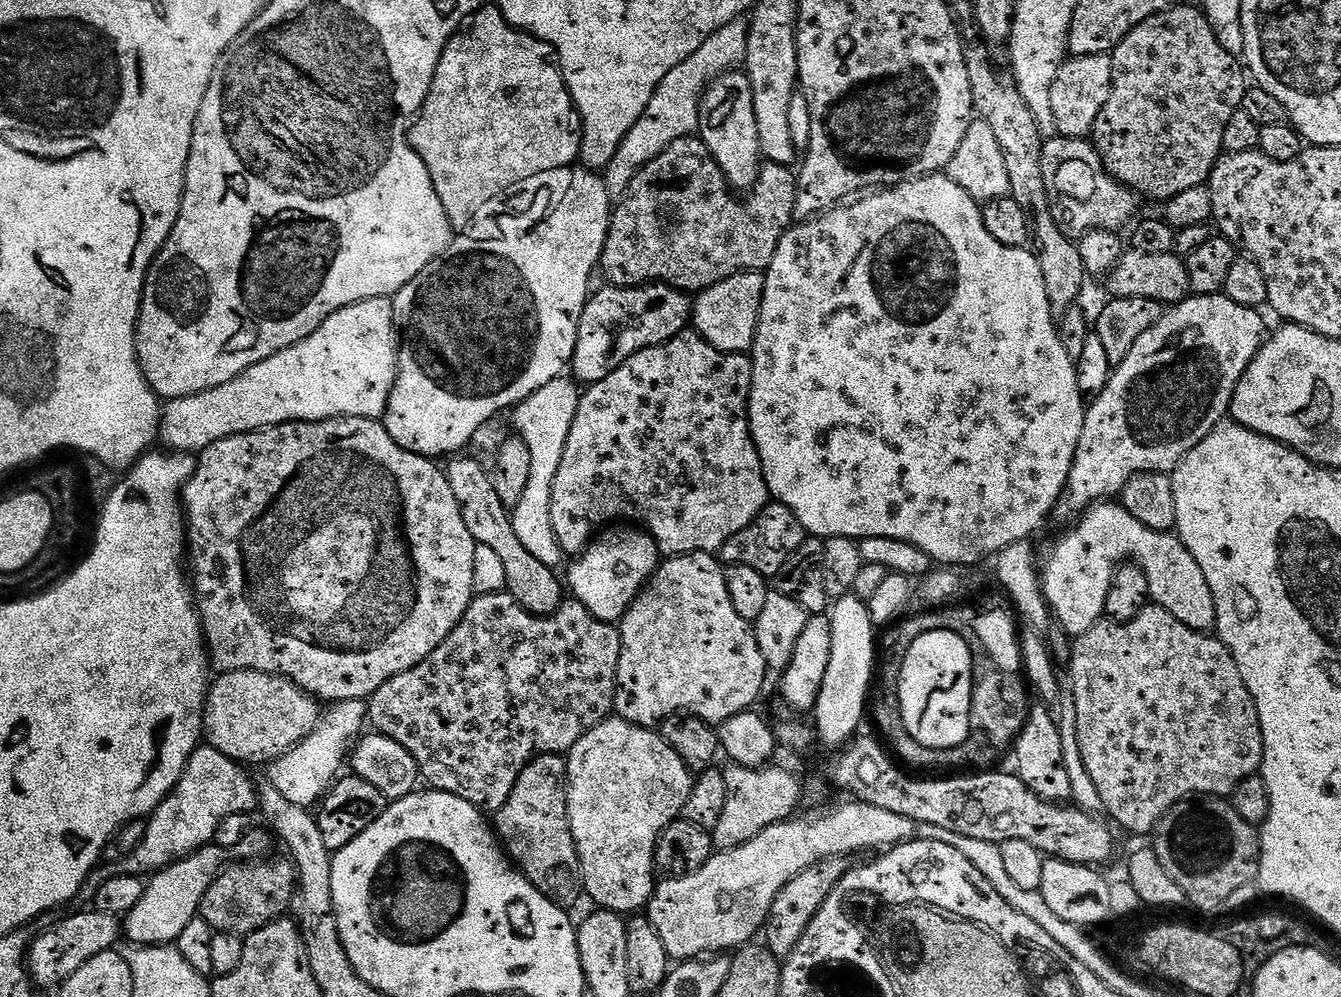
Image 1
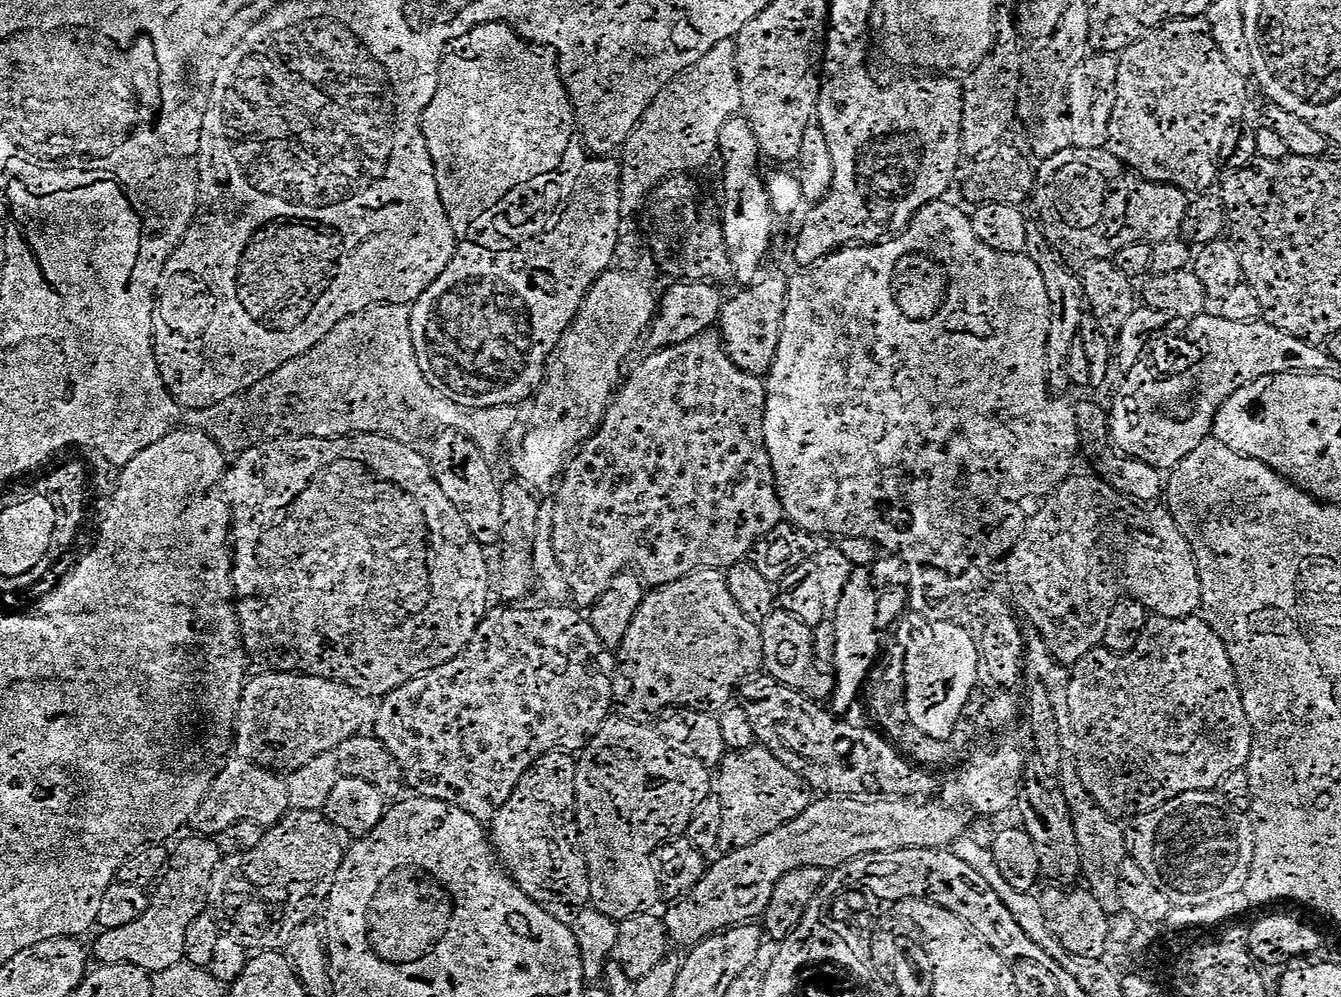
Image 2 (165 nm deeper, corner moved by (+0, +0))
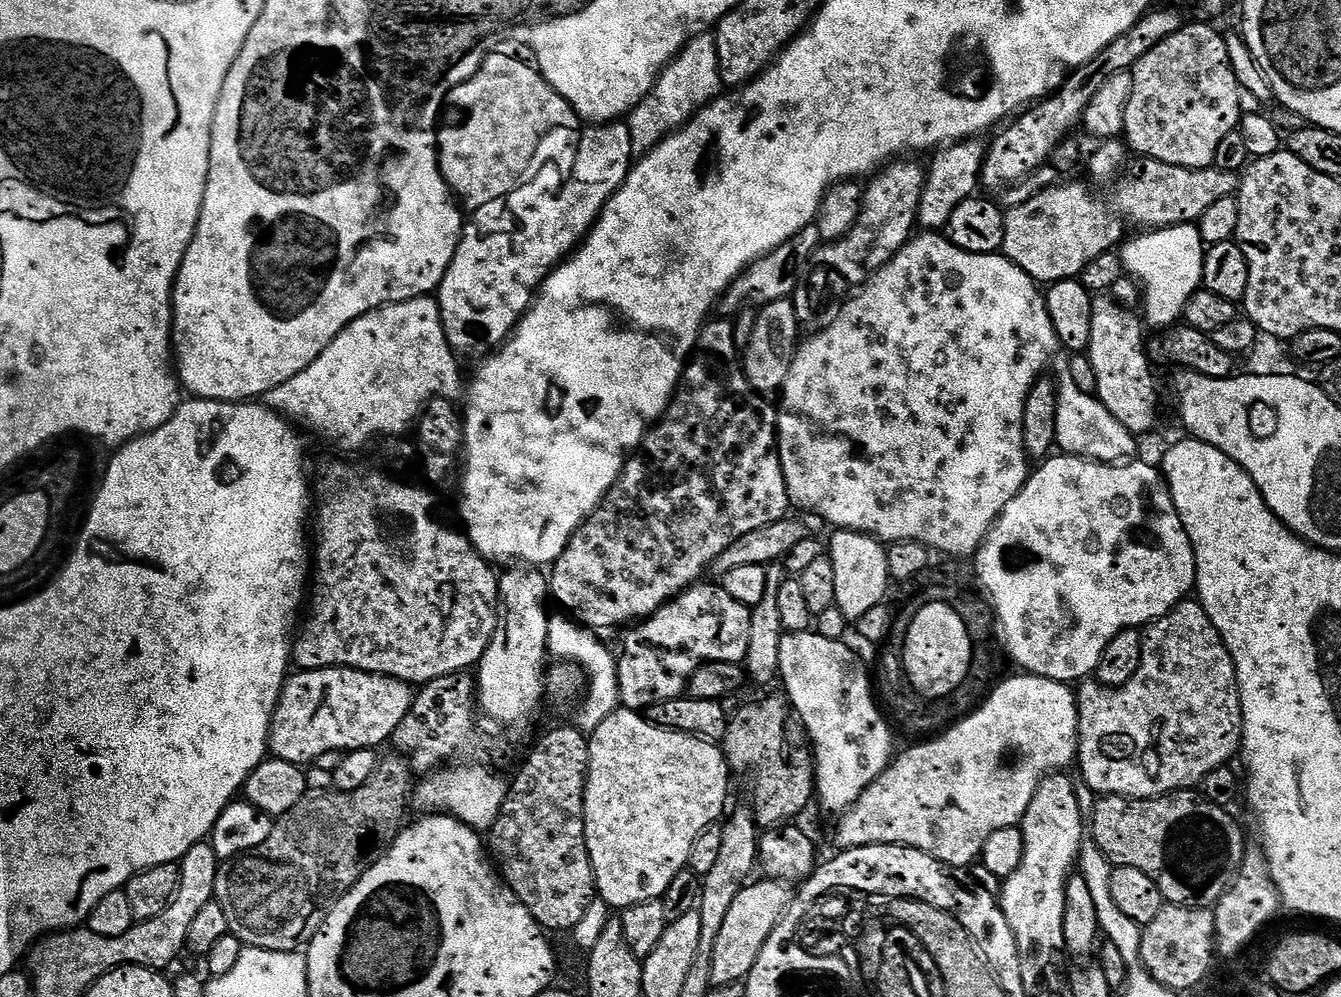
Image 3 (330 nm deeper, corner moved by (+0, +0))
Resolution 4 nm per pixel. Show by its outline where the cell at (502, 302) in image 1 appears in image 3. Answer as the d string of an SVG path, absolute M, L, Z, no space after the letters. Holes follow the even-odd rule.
M627 123L592 124L582 136L579 149L576 180L573 180L572 184L568 183L568 191L588 194L580 198L556 198L554 202L548 194L548 189L552 188L552 176L543 175L532 187L524 188L516 196L512 196L509 209L502 217L495 220L488 215L476 216L475 223L471 223L471 227L464 227L460 233L460 245L456 247L454 258L438 289L440 322L444 327L448 345L457 357L469 356L470 359L479 361L493 350L499 349L509 339L510 333L520 323L524 313L532 307L534 293L544 283L544 279L587 237L608 205L608 200L628 179L628 173L634 164L634 153ZM558 210L560 216L546 216ZM495 228L498 230L494 230ZM492 230L493 233L488 236Z

